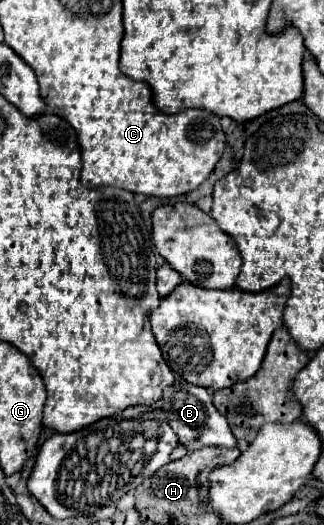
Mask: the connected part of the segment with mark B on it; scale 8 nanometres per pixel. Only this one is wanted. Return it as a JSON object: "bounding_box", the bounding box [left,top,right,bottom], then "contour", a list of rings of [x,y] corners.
{"bounding_box":[162,381,236,451],"contour":[[[174,381],[172,385],[168,385],[162,393],[162,409],[166,413],[166,421],[172,427],[172,431],[176,433],[180,445],[184,445],[188,451],[194,449],[202,449],[208,445],[214,447],[236,447],[236,439],[228,427],[226,417],[222,417],[218,413],[218,409],[212,403],[212,395],[208,389],[204,387],[196,387],[190,385],[186,381]]]}

